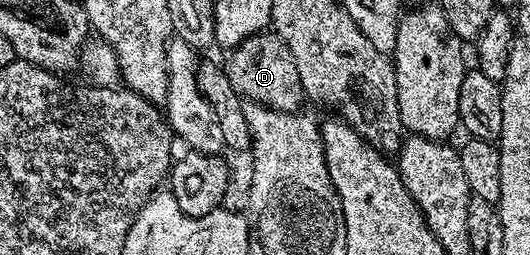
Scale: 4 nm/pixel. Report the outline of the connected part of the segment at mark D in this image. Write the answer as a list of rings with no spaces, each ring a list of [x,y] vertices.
[[[274,31],[256,33],[229,50],[225,57],[226,61],[222,63],[224,74],[235,93],[243,100],[258,102],[283,113],[295,113],[303,108],[302,103],[306,98],[294,55]]]

